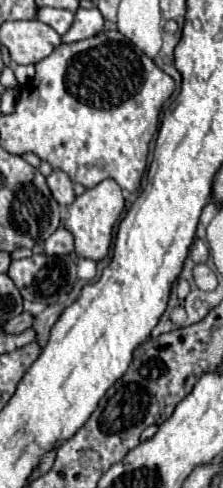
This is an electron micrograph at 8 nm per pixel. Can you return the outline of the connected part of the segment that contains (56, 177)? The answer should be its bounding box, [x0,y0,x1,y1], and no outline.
[47,169,75,207]

